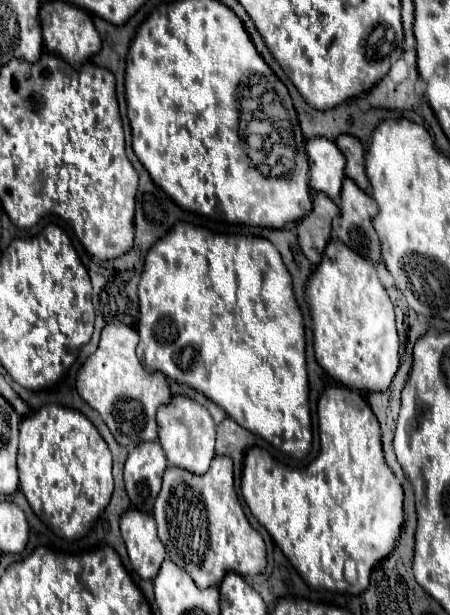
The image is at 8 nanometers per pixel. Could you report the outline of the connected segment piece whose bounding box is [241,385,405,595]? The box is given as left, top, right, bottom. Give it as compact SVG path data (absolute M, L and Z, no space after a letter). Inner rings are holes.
M343 385L327 387L319 397L317 415L321 439L321 453L315 459L317 463L311 463L305 469L287 469L277 463L265 449L253 447L245 455L241 493L253 517L269 531L276 546L283 551L283 555L291 561L291 565L299 571L311 589L361 595L369 585L371 569L377 565L377 561L389 557L399 541L405 523L403 487L385 461L379 421L359 391L347 389ZM347 559L357 563L355 585L347 583L343 577L343 563Z

